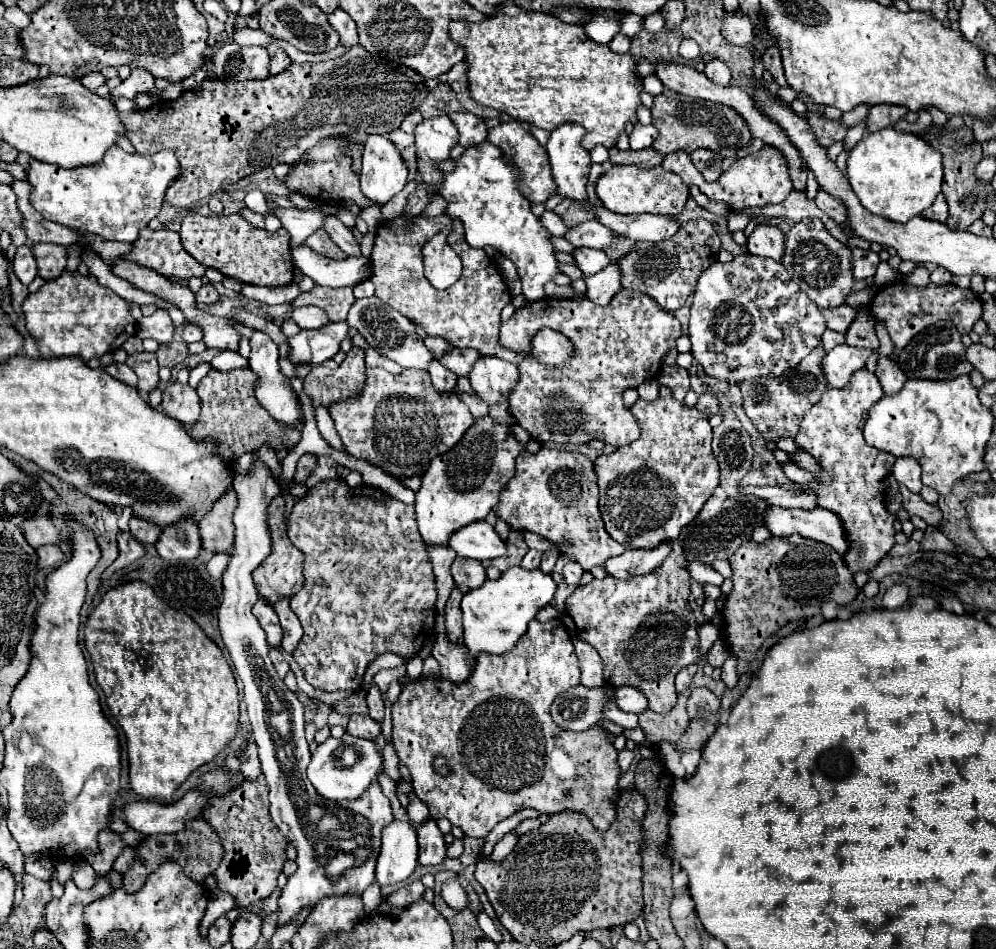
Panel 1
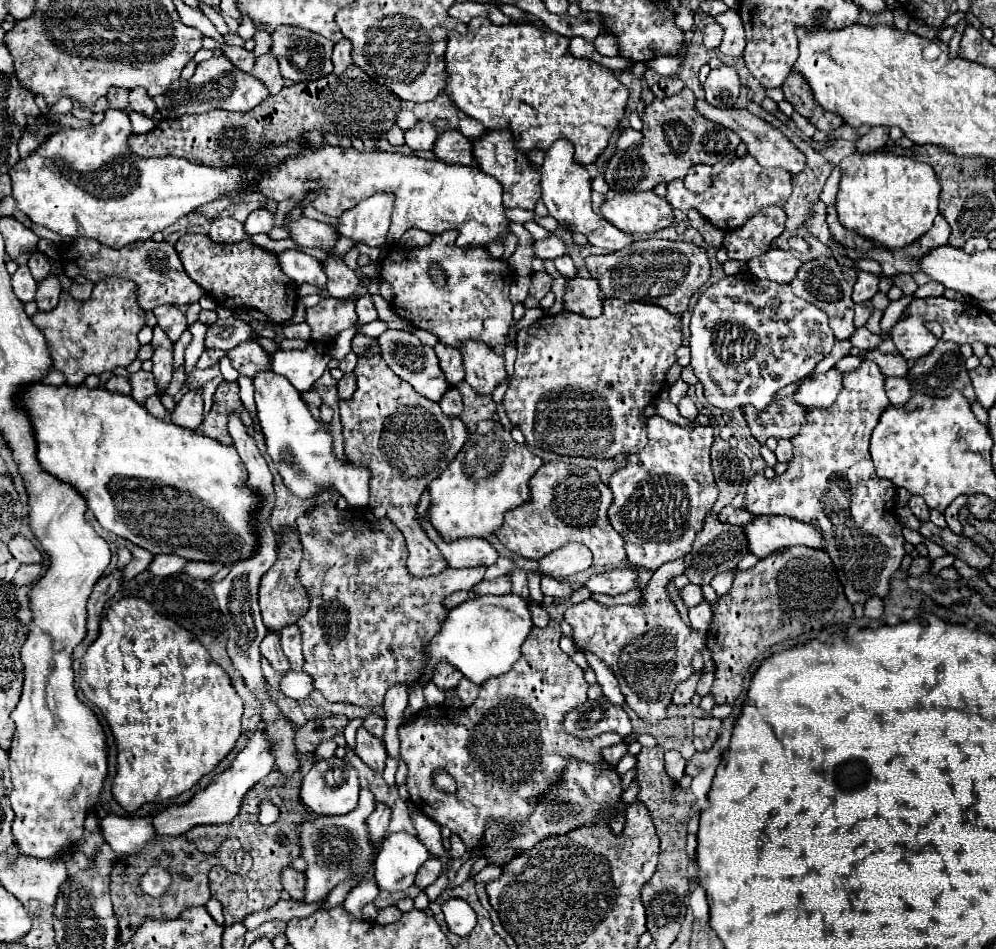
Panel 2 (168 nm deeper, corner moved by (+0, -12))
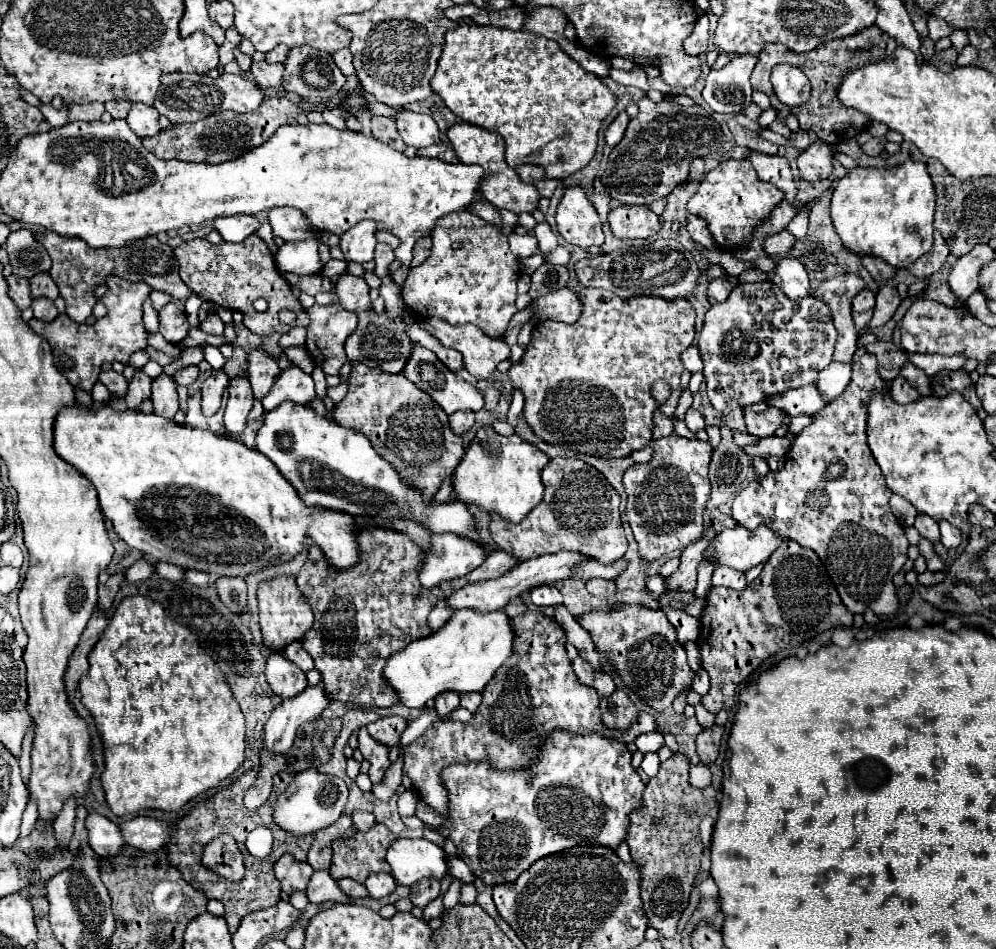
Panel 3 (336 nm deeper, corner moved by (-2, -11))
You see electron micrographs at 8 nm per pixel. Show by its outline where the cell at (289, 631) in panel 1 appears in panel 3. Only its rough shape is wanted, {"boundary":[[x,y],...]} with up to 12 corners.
{"boundary":[[289,644],[285,658],[303,672],[313,670],[313,658],[301,644]]}

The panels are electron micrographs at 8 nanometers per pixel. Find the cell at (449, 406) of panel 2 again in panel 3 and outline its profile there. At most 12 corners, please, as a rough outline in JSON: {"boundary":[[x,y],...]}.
{"boundary":[[473,412],[449,416],[453,432],[463,436],[475,424]]}

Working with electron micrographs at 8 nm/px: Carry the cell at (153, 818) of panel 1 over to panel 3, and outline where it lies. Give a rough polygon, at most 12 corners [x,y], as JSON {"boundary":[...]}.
{"boundary":[[93,812],[85,820],[97,856],[115,856],[123,840],[115,822]]}

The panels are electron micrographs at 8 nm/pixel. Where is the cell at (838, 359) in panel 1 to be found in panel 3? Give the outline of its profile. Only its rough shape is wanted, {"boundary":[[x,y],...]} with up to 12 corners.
{"boundary":[[815,384],[771,396],[787,416],[815,414],[825,402]]}

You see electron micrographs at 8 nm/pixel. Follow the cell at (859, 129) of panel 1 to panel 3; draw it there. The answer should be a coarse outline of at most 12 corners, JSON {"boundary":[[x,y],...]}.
{"boundary":[[809,204],[787,224],[787,232],[803,240],[809,220]]}

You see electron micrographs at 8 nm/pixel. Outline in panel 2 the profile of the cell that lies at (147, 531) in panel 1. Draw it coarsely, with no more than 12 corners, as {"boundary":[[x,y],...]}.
{"boundary":[[133,547],[133,559],[123,569],[123,579],[133,579],[145,571],[153,555]]}

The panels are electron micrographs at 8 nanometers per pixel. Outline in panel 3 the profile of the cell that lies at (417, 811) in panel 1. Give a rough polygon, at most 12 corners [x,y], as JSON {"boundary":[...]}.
{"boundary":[[449,856],[451,876],[473,884],[475,876],[459,856]]}

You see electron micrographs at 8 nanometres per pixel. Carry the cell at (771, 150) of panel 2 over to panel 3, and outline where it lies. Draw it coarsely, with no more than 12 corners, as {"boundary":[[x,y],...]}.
{"boundary":[[817,140],[799,158],[803,180],[833,172],[833,150]]}

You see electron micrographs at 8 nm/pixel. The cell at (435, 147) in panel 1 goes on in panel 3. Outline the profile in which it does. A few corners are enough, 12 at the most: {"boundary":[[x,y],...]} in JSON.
{"boundary":[[399,110],[395,124],[407,146],[441,142],[429,114]]}

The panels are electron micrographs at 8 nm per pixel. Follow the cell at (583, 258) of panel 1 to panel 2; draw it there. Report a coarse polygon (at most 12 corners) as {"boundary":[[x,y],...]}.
{"boundary":[[569,255],[553,261],[565,277],[577,277],[577,267]]}

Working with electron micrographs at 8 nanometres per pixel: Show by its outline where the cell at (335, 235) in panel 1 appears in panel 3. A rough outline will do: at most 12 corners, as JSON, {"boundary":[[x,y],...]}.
{"boundary":[[293,208],[269,210],[273,236],[305,240],[317,230]]}

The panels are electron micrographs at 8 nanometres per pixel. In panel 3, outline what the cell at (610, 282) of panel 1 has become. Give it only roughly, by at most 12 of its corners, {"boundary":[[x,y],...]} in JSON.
{"boundary":[[569,288],[533,300],[531,324],[575,324],[581,302]]}

